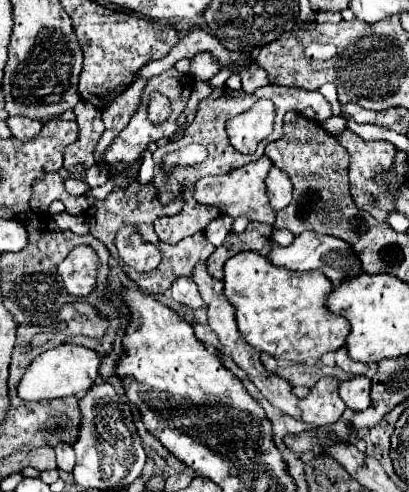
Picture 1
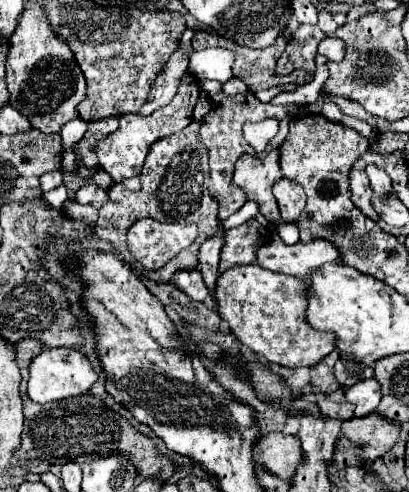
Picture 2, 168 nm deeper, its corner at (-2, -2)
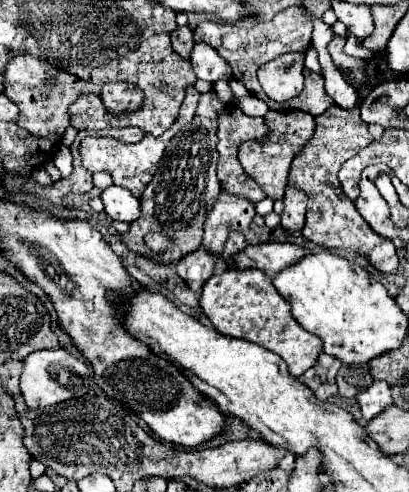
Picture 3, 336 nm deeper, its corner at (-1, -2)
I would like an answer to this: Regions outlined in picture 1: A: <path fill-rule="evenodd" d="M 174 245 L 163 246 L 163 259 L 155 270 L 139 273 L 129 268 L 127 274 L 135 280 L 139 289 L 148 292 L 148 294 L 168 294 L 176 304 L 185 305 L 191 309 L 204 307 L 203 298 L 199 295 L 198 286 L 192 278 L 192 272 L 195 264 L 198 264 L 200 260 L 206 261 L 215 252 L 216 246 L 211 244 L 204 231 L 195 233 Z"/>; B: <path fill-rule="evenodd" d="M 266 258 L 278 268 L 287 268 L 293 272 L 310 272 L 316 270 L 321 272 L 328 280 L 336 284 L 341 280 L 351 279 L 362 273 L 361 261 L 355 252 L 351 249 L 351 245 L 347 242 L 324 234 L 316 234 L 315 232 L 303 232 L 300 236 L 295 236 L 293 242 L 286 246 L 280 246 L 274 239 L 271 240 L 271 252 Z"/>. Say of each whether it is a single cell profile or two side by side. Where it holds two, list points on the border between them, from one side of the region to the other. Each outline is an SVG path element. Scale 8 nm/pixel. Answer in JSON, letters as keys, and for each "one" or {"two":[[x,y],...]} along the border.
{"A":{"two":[[191,277],[178,277],[171,284],[168,294]]},"B":"one"}

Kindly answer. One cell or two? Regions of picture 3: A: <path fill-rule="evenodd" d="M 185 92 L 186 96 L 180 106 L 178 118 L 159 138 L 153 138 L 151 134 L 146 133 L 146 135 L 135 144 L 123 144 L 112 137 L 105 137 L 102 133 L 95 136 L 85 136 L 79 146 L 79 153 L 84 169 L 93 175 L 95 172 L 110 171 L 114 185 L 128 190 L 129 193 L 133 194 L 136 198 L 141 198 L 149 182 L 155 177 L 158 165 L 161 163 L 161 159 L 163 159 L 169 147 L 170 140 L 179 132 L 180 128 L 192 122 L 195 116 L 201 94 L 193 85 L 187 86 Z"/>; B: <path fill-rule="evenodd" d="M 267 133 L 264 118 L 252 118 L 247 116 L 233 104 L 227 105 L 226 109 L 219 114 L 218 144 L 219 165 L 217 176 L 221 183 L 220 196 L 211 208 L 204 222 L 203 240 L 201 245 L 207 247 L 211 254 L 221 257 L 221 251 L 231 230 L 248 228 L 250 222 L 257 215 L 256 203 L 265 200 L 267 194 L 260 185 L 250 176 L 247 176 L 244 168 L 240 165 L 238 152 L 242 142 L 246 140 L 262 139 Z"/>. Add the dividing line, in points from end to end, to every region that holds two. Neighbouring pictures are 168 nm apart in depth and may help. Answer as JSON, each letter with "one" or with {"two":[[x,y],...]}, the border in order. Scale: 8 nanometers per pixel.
{"A":"one","B":{"two":[[221,189],[223,188],[232,193],[247,197],[255,203]]}}

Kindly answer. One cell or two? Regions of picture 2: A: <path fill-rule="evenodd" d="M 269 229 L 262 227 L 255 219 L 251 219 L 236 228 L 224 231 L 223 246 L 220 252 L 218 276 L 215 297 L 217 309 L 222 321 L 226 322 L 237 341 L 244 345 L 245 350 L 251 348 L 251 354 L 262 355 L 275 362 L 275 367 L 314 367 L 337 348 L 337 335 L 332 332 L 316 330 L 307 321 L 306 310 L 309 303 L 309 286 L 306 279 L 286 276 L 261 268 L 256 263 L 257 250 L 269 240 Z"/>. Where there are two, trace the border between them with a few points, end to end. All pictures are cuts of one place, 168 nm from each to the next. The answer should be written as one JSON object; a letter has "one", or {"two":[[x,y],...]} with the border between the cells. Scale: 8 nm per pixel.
{"A":{"two":[[255,263],[236,263],[219,274]]}}

